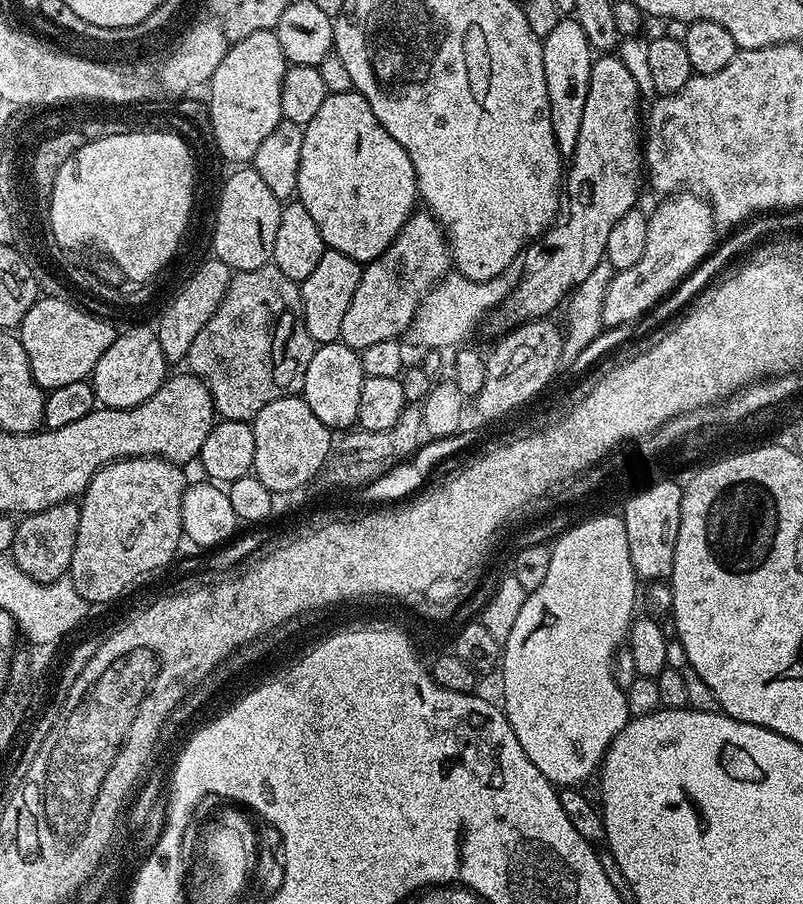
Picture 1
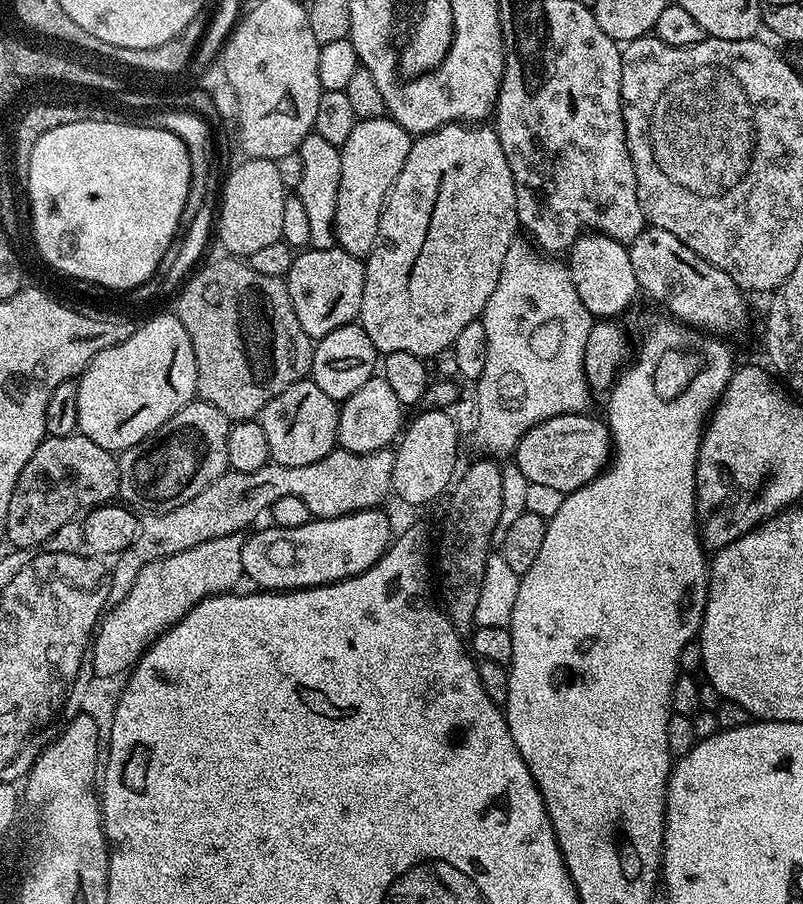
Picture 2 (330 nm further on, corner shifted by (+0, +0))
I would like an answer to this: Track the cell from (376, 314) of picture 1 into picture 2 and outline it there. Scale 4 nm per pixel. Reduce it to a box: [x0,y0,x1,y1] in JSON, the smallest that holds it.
[358,122,519,358]

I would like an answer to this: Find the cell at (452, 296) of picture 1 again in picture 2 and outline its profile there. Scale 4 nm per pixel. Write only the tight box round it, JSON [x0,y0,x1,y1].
[476,242,594,458]

